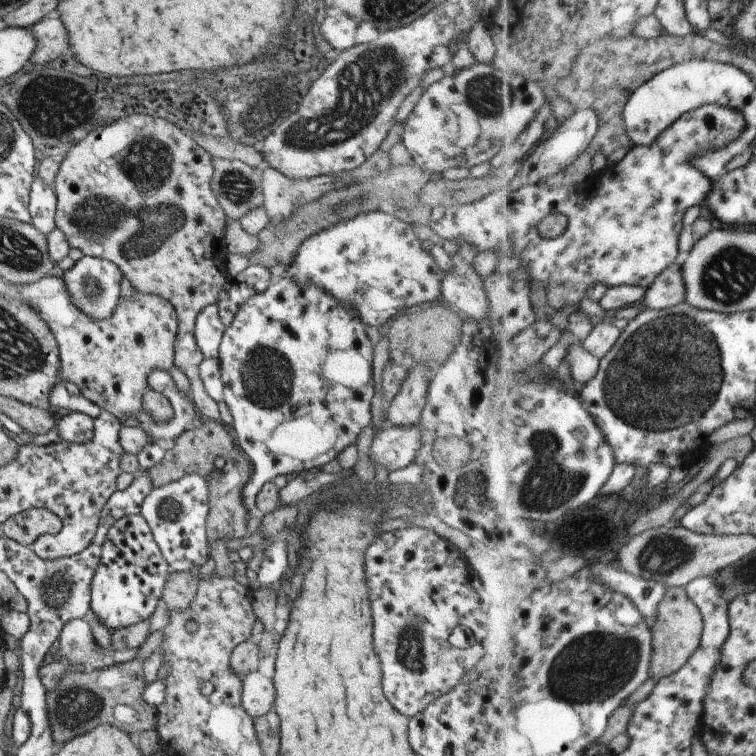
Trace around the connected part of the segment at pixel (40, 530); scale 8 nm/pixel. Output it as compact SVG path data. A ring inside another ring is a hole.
M28 509L6 520L2 532L4 537L29 547L40 535L55 535L62 527L62 519L51 510Z

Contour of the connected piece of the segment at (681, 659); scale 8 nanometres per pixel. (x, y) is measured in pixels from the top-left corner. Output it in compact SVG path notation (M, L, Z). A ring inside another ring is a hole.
M670 587L659 606L659 615L648 618L648 623L655 634L655 654L653 656L652 676L657 683L669 676L676 675L682 667L701 648L705 635L705 616L700 605L690 596L686 587Z

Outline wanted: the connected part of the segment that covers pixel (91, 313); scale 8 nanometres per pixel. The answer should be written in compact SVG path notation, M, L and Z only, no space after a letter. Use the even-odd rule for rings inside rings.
M83 255L72 268L61 272L61 274L73 303L91 319L101 321L102 319L109 319L113 315L117 304L121 300L120 282L123 278L121 270L116 264L108 259Z

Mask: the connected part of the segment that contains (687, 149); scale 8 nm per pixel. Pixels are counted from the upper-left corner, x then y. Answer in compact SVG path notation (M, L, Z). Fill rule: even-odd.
M706 105L684 115L656 143L636 145L620 164L610 164L602 174L586 176L580 184L557 189L544 184L526 185L517 191L496 188L475 203L434 206L429 226L442 239L464 239L473 244L486 263L512 261L517 265L518 273L528 280L548 281L548 310L562 310L570 305L580 306L586 290L595 282L603 282L608 288L624 285L650 288L662 271L678 260L683 260L686 246L682 244L681 238L686 229L685 216L692 207L706 206L706 200L713 190L713 180L696 167L696 158L702 151L717 151L718 148L737 141L746 127L746 117L739 110ZM558 212L570 217L570 228L558 240L548 240L540 234L540 224L550 214Z

